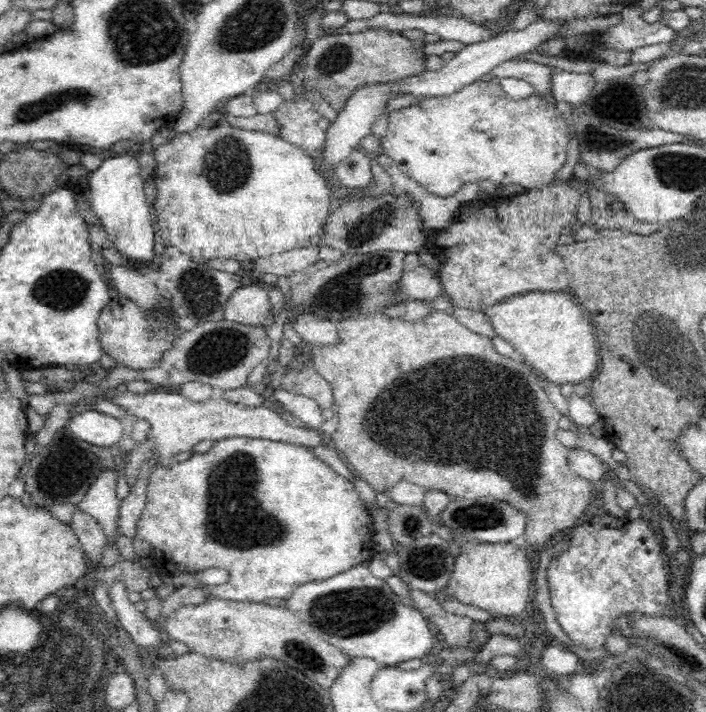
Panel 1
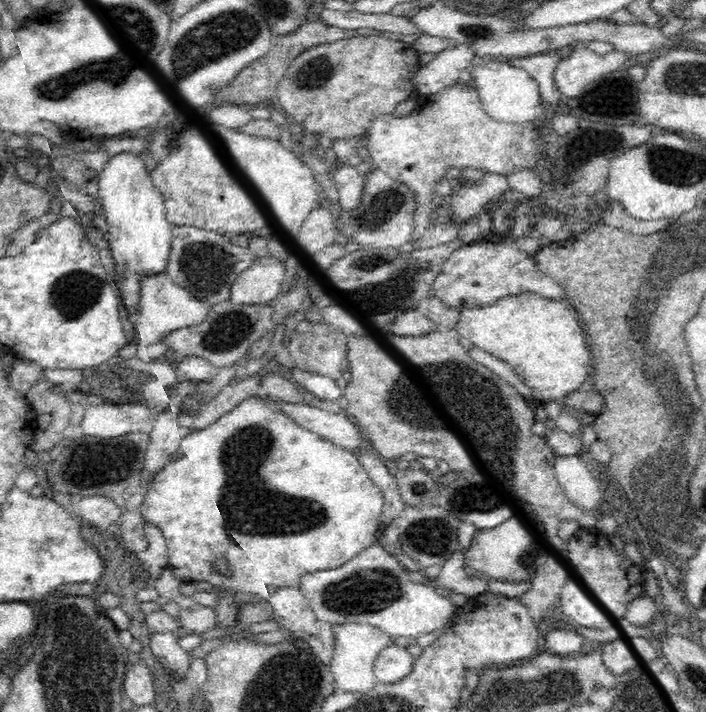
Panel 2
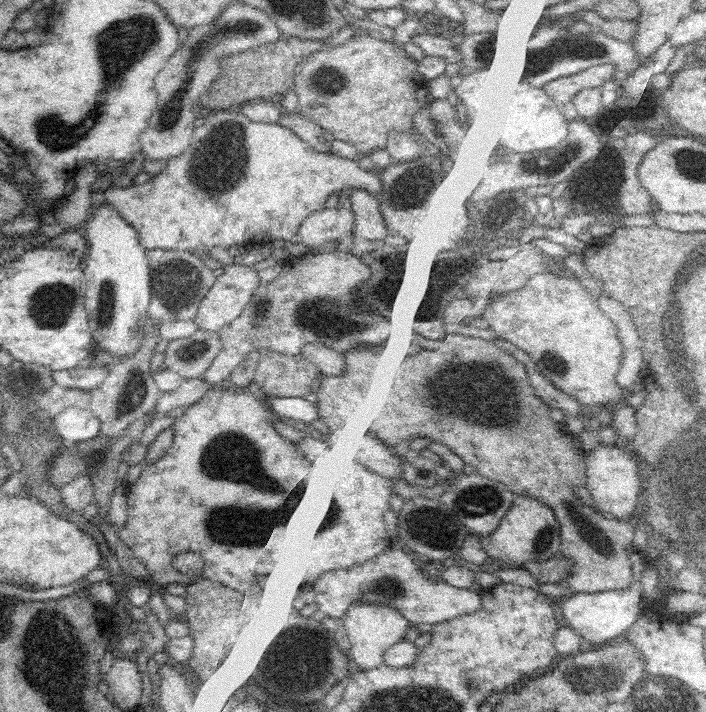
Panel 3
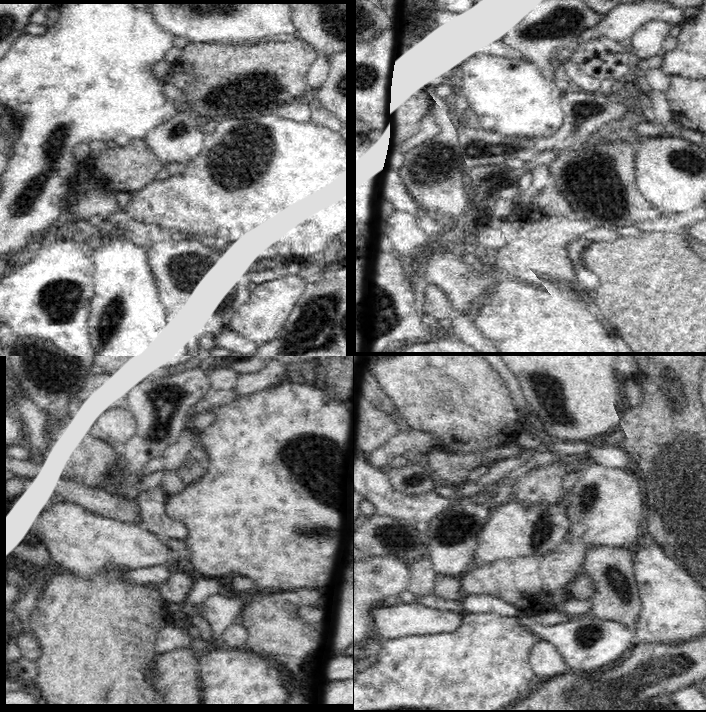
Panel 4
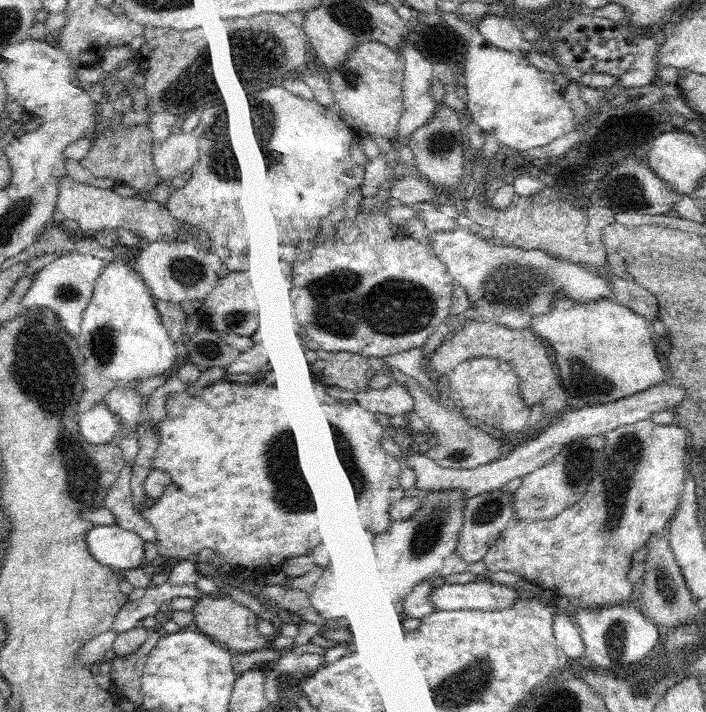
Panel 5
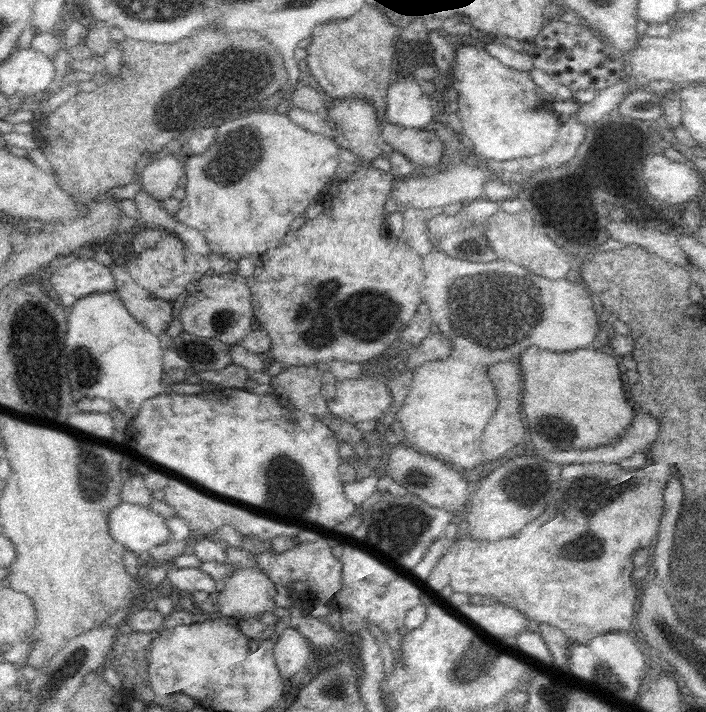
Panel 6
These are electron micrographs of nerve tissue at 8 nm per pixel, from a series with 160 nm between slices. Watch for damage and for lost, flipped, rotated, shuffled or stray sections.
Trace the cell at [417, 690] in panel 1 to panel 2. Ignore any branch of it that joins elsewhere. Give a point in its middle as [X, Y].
[393, 662]

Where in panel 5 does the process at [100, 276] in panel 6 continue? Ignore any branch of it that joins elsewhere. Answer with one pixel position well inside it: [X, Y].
[66, 284]

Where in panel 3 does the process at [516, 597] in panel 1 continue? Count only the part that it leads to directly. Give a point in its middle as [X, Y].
[531, 532]

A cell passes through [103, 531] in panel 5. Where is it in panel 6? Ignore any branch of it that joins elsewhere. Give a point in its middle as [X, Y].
[139, 528]

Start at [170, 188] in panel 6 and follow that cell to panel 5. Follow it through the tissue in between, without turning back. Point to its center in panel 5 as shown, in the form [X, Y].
[177, 154]

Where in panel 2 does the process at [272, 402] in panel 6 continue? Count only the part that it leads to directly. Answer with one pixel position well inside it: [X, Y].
[283, 503]

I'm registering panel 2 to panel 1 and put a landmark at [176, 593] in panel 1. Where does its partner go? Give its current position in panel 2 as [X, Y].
[186, 595]

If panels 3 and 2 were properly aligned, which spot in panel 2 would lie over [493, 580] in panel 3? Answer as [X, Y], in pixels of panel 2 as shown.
[482, 578]

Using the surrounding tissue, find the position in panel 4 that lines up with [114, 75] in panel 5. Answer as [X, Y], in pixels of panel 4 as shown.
[124, 77]

